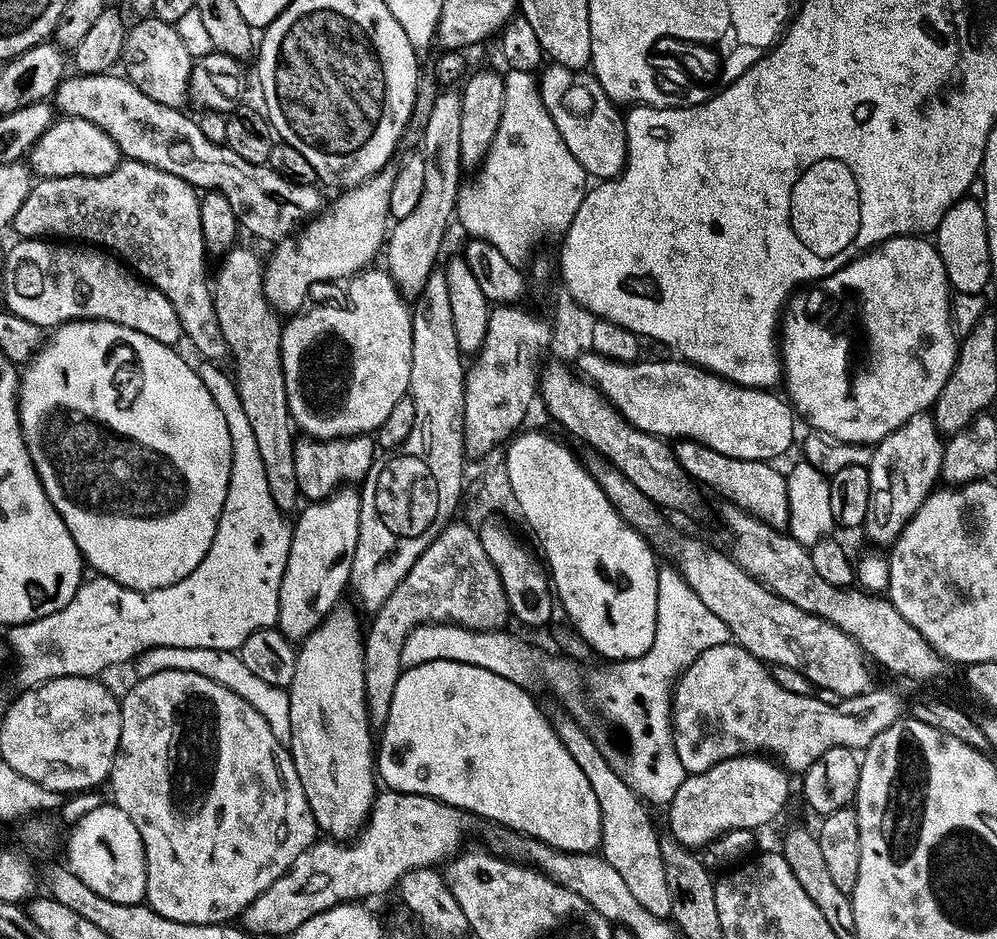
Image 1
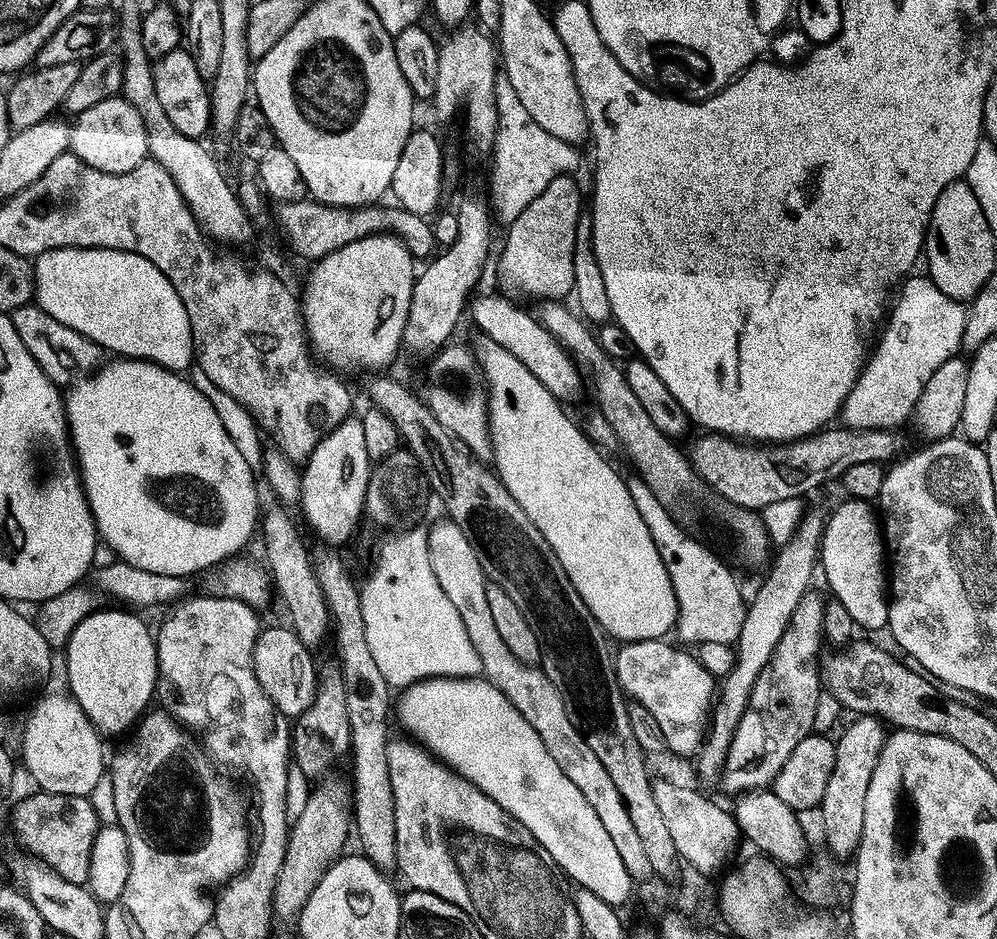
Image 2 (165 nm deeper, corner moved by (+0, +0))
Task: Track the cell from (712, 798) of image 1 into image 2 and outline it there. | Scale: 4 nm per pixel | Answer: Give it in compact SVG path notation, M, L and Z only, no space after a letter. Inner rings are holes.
M816 590L805 594L802 602L794 606L794 614L778 646L774 646L770 662L762 666L754 682L754 690L750 690L742 722L738 722L738 730L730 742L724 771L718 781L719 787L724 787L726 791L747 794L775 785L782 766L786 766L786 758L794 754L794 746L798 746L802 738L813 735L818 698L822 691L818 661L822 656L820 644L825 639L825 601L825 597L820 597Z

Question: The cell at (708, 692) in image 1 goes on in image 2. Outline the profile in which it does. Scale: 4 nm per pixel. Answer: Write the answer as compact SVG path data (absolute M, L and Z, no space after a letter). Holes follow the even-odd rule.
M667 639L621 643L617 647L620 649L614 652L616 682L625 697L641 703L654 714L662 730L665 749L691 757L699 753L700 745L704 743L718 684L691 651L668 643Z

